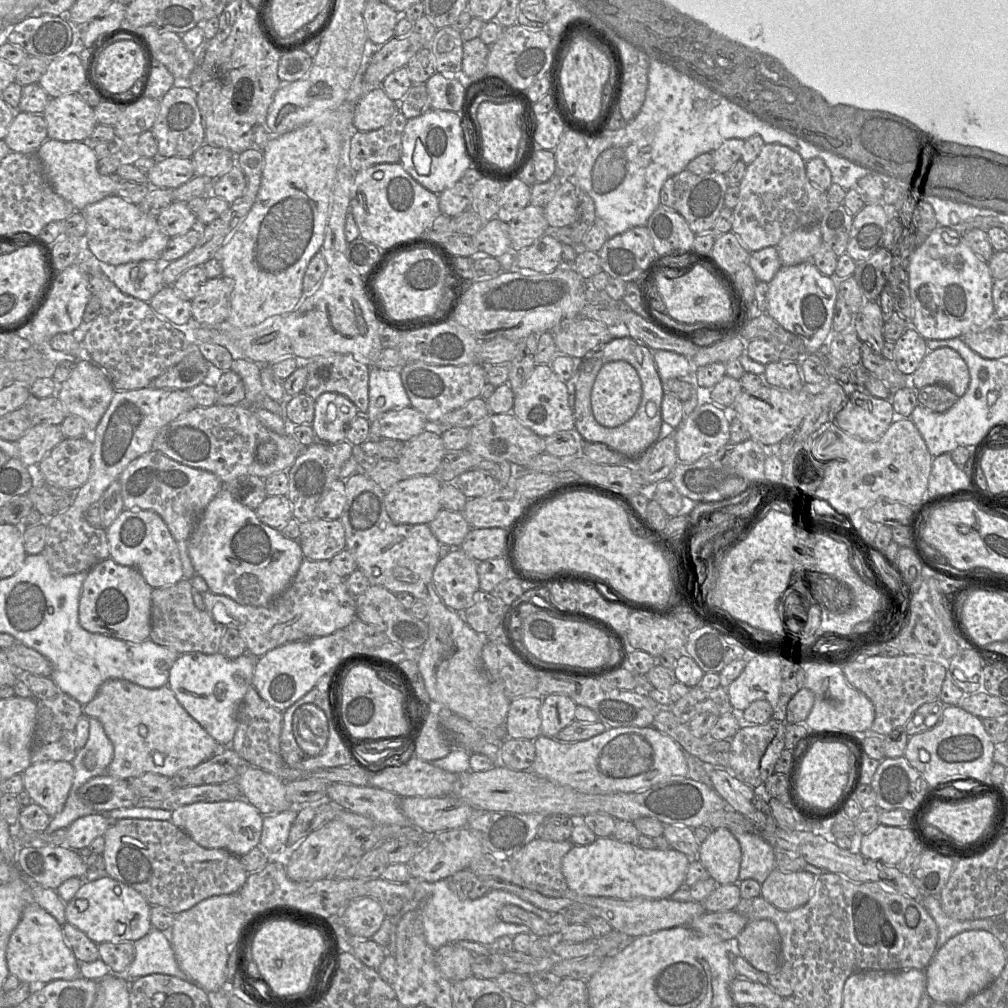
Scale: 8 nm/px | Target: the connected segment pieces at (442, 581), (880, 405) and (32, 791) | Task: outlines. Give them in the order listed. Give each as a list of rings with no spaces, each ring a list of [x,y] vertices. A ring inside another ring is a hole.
[[[454,548],[449,555],[441,558],[433,571],[433,585],[445,606],[456,612],[464,612],[474,602],[475,594],[480,590],[478,562],[470,558],[460,548]]]
[[[850,390],[845,396],[842,426],[862,441],[877,441],[895,419],[896,413],[890,399],[871,395],[864,390]]]
[[[46,761],[31,764],[22,772],[24,790],[33,803],[38,804],[50,817],[54,817],[64,807],[73,785],[74,769],[71,762]]]

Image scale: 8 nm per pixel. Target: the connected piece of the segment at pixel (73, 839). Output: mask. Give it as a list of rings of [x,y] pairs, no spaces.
[[[100,813],[80,817],[66,828],[64,845],[75,851],[87,848],[94,839],[103,836],[107,829],[107,819]]]

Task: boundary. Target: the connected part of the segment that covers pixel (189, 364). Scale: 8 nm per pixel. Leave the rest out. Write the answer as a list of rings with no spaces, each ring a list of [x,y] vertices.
[[[192,343],[192,350],[176,365],[155,378],[149,386],[156,389],[188,390],[208,376],[210,363]]]

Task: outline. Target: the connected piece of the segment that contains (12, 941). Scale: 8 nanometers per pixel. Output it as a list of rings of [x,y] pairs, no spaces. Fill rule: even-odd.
[[[33,901],[24,908],[21,919],[9,938],[6,962],[10,974],[20,982],[31,985],[80,978],[79,961],[64,940],[62,926]]]

